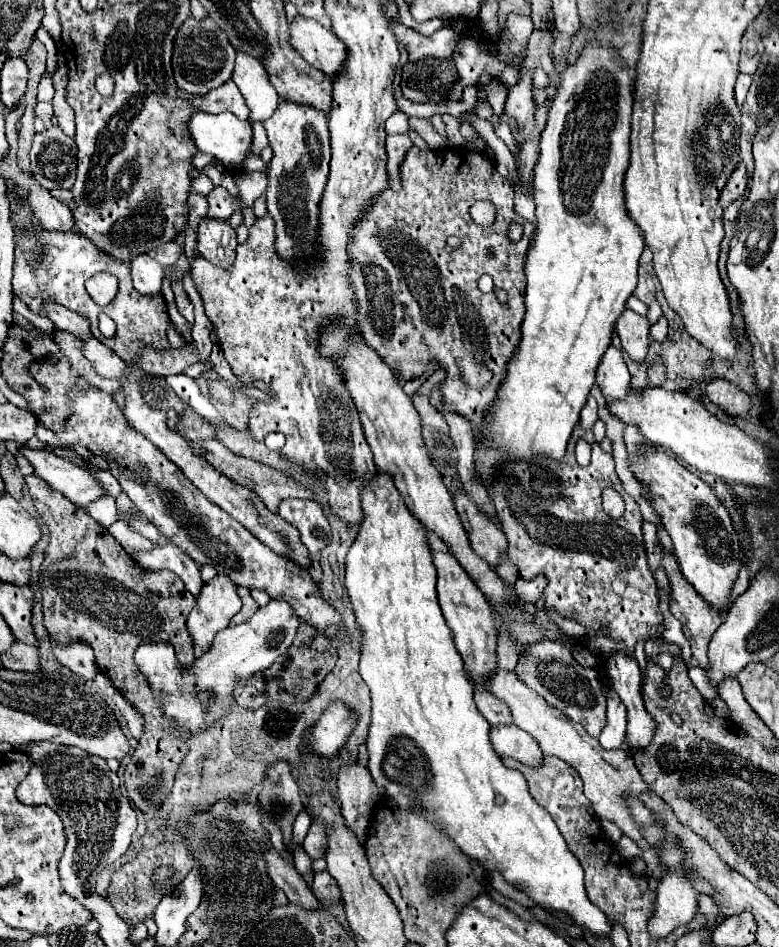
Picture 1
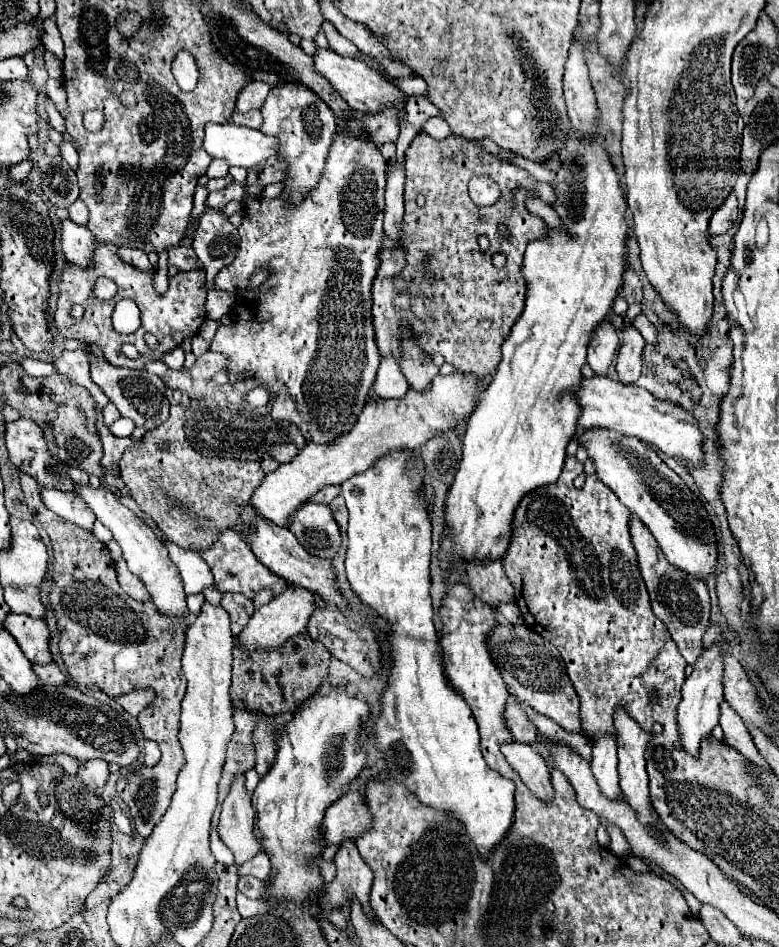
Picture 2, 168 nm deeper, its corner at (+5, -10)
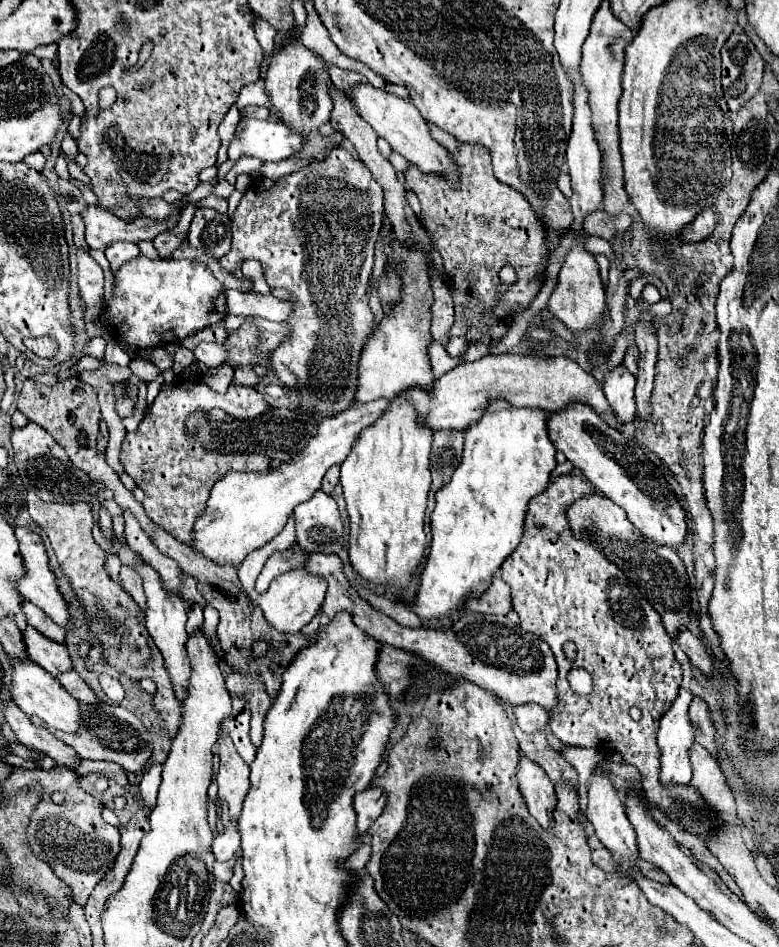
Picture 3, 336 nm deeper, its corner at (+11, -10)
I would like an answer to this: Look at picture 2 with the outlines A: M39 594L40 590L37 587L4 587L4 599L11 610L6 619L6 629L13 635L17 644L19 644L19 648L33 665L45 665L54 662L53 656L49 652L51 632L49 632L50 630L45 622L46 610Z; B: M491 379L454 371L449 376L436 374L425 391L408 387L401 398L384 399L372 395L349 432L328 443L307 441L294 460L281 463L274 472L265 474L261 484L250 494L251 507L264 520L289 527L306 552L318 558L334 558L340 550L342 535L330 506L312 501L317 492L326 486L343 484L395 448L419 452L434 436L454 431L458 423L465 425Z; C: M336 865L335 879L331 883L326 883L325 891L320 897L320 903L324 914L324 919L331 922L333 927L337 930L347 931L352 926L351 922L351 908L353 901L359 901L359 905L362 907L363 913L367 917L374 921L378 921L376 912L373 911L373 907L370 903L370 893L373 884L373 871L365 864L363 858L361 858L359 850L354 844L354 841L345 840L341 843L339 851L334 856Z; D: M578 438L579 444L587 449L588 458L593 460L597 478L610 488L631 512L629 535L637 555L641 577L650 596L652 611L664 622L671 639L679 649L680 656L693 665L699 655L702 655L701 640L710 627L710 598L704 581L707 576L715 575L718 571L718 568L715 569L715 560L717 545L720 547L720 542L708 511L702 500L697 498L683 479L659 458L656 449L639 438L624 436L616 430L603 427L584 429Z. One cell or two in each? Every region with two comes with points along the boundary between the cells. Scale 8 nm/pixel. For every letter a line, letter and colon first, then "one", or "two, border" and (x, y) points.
A: two, border (11, 613), (23, 613), (44, 621)
B: two, border (311, 501), (307, 501), (291, 517), (289, 526)
C: one
D: two, border (632, 517), (635, 516), (648, 529), (670, 563), (703, 581)

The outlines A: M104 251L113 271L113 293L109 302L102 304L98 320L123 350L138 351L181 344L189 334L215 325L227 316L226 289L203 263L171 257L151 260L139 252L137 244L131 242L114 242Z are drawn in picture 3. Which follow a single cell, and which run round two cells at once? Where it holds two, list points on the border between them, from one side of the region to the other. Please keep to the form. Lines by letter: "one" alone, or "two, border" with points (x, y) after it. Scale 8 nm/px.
A: two, border (139, 252), (133, 259), (124, 261), (112, 270)

